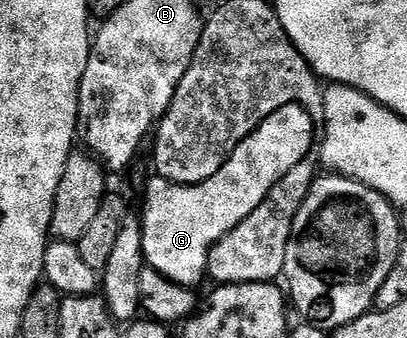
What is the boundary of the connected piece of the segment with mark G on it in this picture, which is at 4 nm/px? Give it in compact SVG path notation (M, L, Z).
M300 104L281 106L281 110L273 110L269 118L265 118L244 140L229 154L225 166L200 184L175 184L166 180L164 176L152 175L147 189L143 192L143 212L141 223L143 225L143 259L146 267L157 270L165 278L178 284L199 286L207 276L207 259L211 247L219 240L224 240L228 234L236 231L240 226L246 225L249 217L256 215L262 204L268 203L267 195L289 170L299 168L303 159L310 154L317 144L317 129L309 110Z

